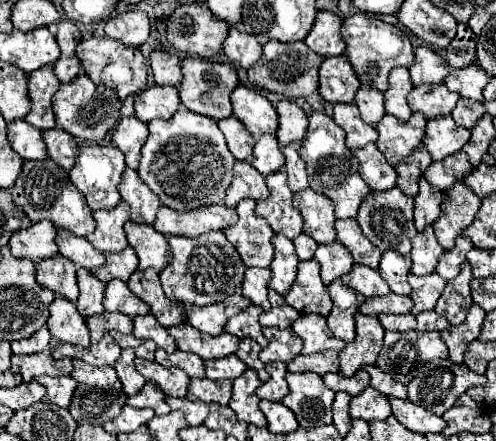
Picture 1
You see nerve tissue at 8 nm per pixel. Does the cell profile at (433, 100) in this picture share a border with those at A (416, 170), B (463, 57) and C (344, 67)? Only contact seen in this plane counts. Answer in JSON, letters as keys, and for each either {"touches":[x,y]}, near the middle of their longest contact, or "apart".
{"A":"apart","B":"apart","C":"apart"}

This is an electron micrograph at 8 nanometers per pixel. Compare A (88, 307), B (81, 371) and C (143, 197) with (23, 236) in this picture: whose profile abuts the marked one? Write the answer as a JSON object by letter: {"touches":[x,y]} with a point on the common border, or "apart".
{"A":"apart","B":"apart","C":"apart"}

